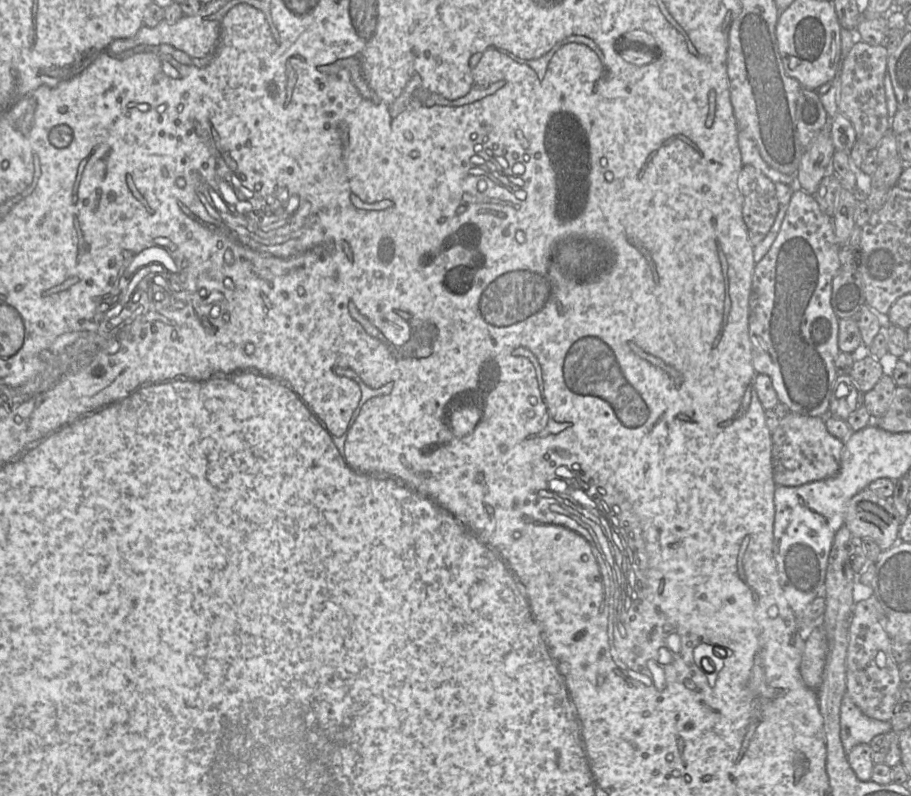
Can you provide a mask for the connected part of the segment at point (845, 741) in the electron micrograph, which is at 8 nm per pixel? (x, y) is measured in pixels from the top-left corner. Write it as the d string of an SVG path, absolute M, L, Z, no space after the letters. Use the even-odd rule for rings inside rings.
M845 694L840 706L840 739L846 755L858 744L869 744L879 734L892 731L890 721L870 718Z

